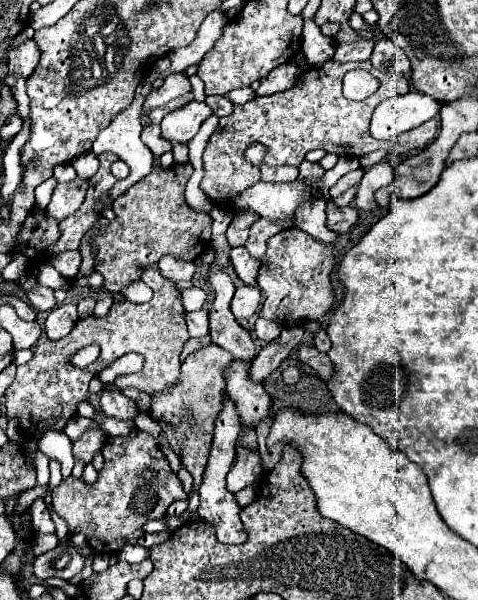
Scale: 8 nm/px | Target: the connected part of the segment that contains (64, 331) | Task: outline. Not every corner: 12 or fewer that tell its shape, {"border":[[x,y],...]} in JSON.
{"border":[[66,301],[46,319],[46,337],[66,337],[78,321],[76,301]]}

